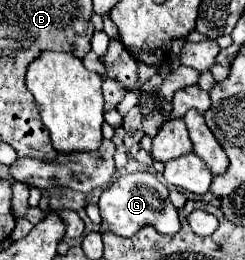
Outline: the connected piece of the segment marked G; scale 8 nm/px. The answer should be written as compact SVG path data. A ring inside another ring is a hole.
M149 172L121 176L113 186L109 186L101 194L99 208L103 218L101 232L113 230L119 236L133 236L143 226L153 226L159 234L175 234L181 230L177 208L169 200L169 188Z

